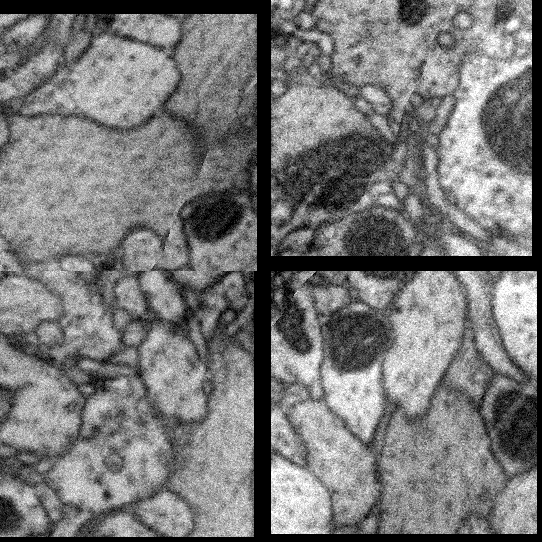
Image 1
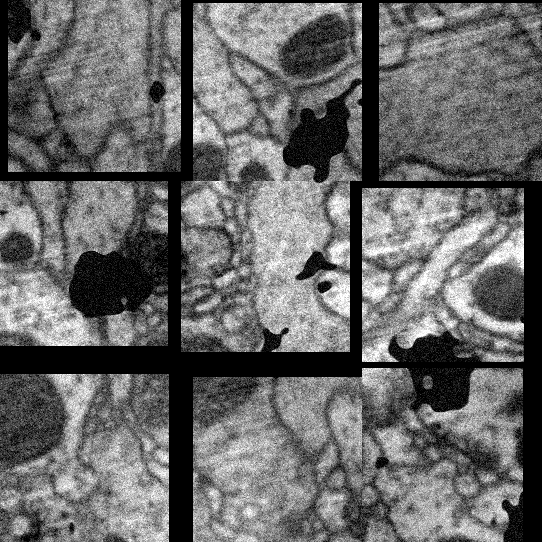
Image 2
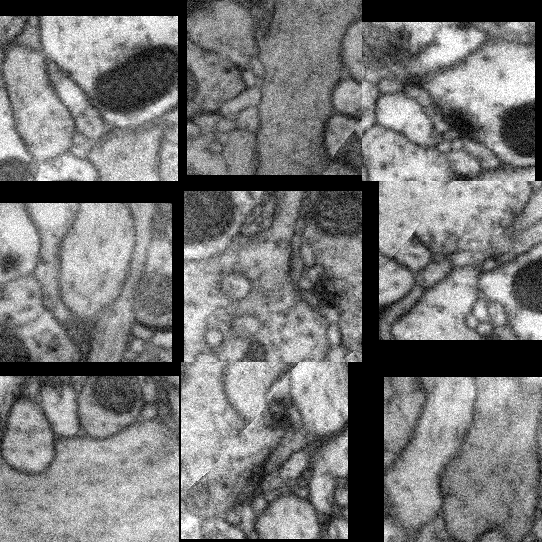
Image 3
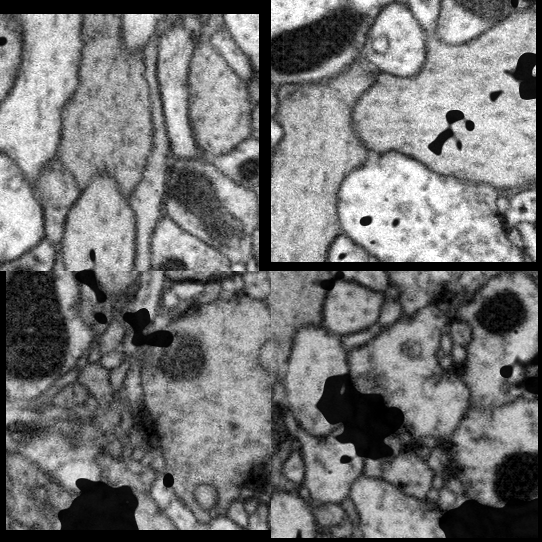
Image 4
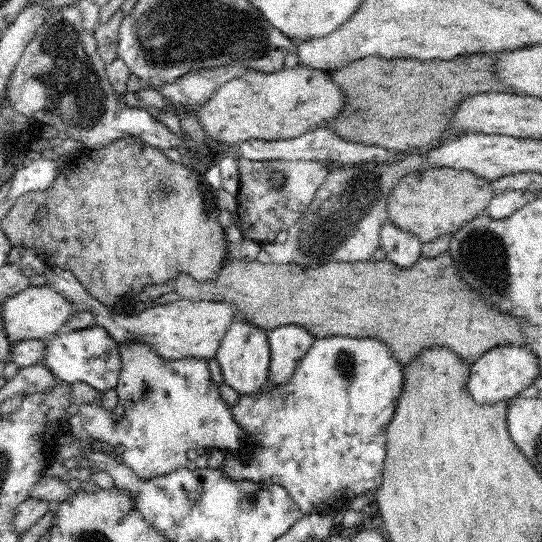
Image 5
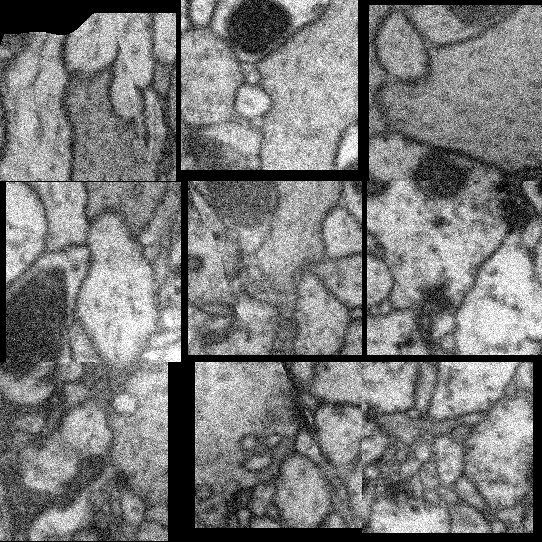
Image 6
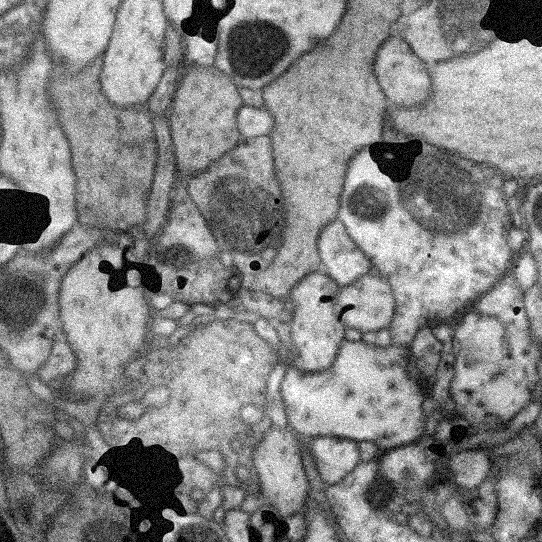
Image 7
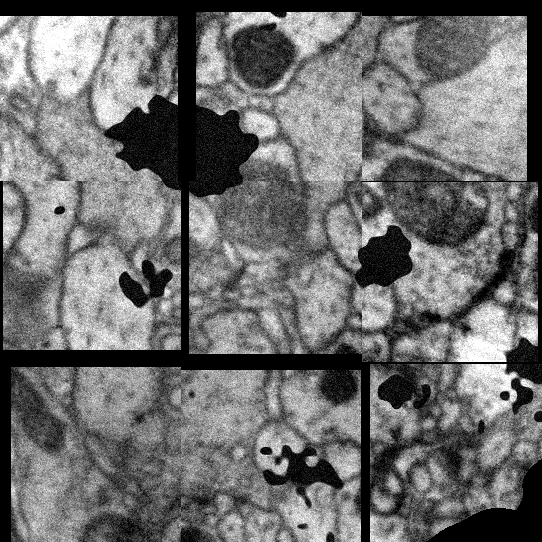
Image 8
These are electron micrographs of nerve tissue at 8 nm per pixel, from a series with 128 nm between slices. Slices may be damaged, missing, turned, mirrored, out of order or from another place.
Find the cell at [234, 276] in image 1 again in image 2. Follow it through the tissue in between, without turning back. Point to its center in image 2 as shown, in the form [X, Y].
[330, 505]

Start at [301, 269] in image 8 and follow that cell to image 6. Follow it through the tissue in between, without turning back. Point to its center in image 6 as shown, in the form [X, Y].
[321, 321]

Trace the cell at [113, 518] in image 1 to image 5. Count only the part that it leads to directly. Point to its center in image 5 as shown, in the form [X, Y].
[286, 345]

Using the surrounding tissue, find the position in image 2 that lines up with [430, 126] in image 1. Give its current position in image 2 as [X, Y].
[107, 409]

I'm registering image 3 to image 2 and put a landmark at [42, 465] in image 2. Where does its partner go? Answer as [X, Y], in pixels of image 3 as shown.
[200, 260]

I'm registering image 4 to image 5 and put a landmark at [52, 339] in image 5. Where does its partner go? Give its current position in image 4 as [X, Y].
[307, 492]

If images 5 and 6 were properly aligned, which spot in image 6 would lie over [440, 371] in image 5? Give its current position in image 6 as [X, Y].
[392, 102]

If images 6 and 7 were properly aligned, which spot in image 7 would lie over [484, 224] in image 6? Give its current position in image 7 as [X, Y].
[485, 249]

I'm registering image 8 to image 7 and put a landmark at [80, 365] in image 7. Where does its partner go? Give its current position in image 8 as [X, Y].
[91, 371]

